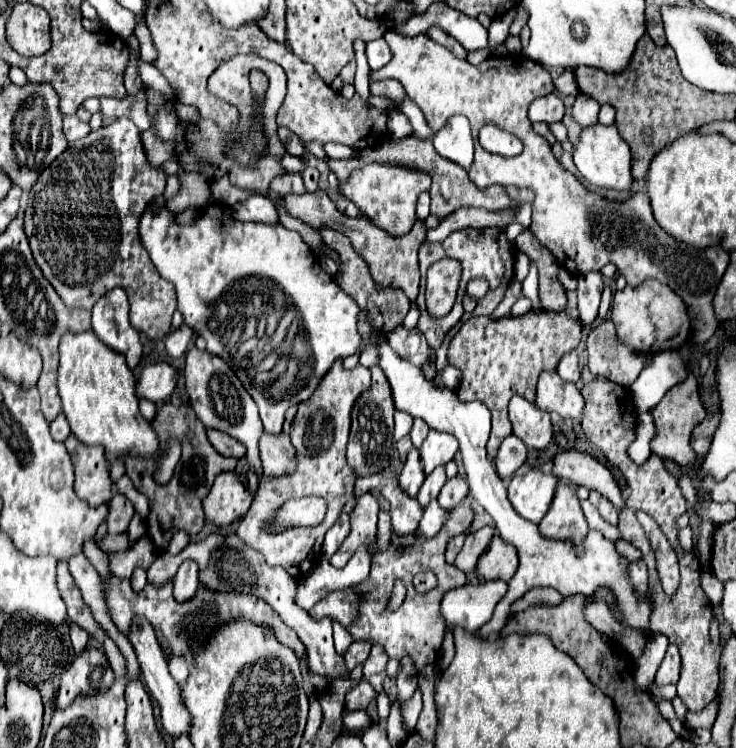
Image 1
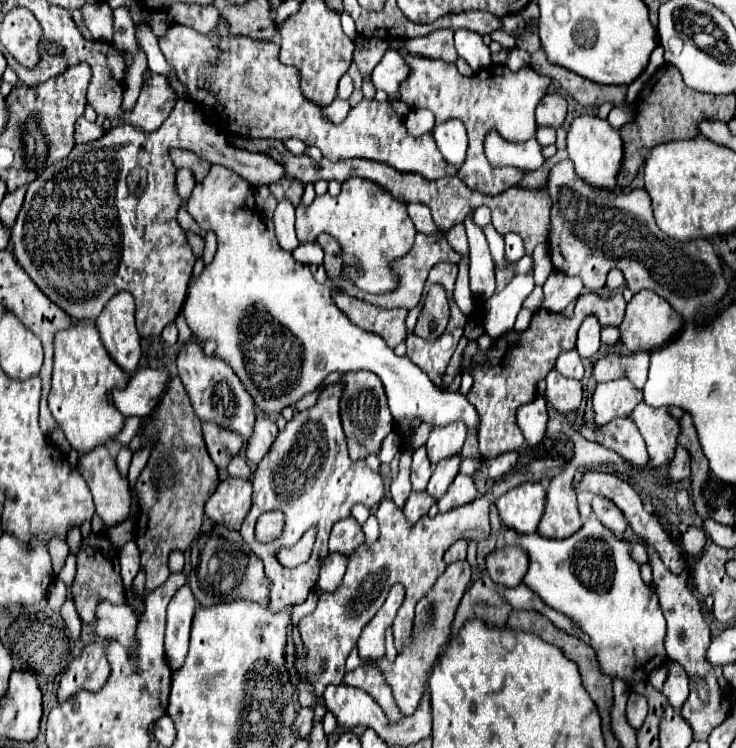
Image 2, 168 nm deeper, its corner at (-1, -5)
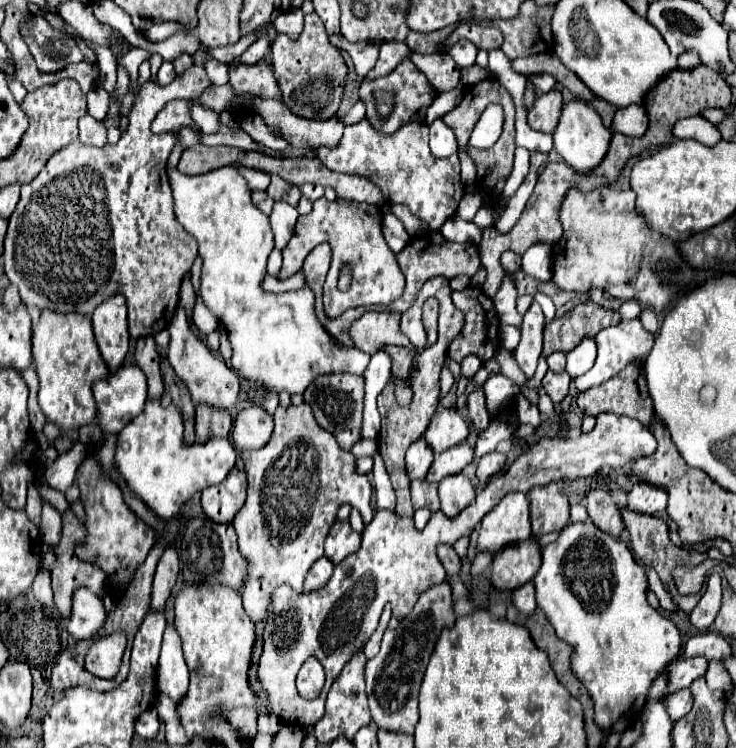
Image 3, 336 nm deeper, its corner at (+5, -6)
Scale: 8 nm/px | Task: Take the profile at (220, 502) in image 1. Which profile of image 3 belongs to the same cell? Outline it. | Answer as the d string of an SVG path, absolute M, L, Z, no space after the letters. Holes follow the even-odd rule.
M237 467L219 485L207 487L201 493L201 505L205 515L215 523L231 523L237 511L245 503L247 477Z

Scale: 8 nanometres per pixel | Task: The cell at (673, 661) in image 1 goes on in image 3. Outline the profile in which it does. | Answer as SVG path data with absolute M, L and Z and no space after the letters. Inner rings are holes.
M681 689L681 691L669 693L669 697L665 697L663 703L665 703L665 709L667 709L671 721L677 721L689 713L689 709L693 707L693 697L691 697L689 689Z

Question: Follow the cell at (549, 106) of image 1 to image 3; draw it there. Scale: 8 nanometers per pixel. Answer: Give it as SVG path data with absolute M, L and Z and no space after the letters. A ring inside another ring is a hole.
M557 89L539 95L533 109L527 115L527 121L531 125L531 129L535 131L543 131L543 133L553 133L553 127L557 127L557 119L561 115L561 93Z

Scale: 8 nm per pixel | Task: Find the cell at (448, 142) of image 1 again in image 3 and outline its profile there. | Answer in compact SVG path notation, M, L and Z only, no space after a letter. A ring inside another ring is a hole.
M435 119L431 125L431 153L435 157L449 157L453 153L457 153L457 141L453 135L453 129L449 125L445 125L441 119Z

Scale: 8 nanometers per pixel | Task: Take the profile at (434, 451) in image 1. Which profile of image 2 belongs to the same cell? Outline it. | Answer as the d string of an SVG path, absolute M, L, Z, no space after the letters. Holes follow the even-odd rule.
M453 422L441 428L433 428L427 440L427 454L431 464L435 466L439 460L459 454L465 438L467 438L467 428L463 422Z

